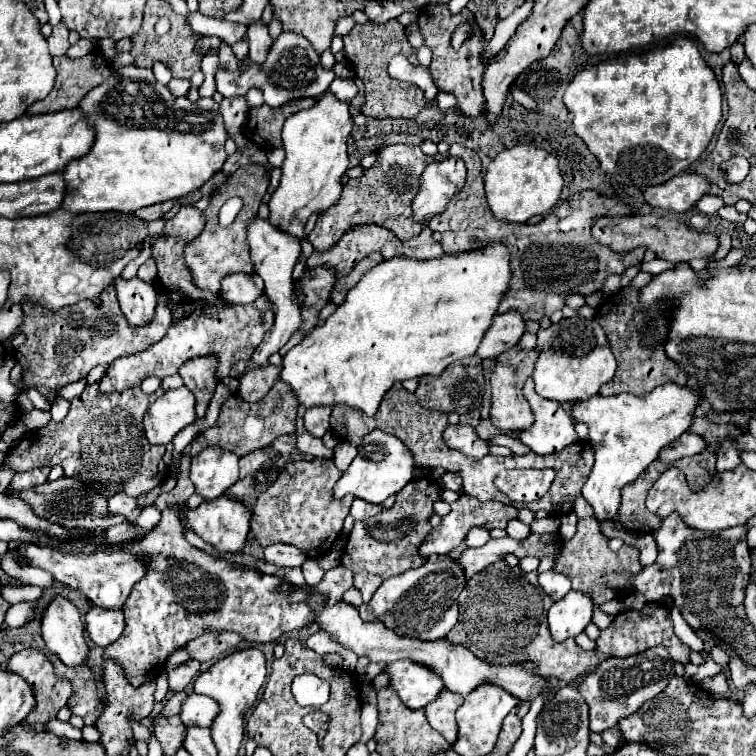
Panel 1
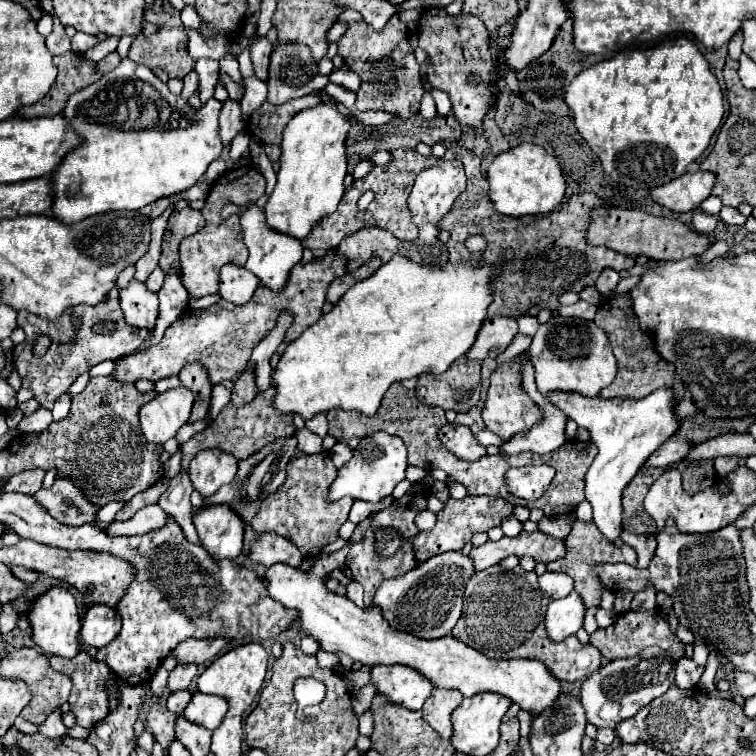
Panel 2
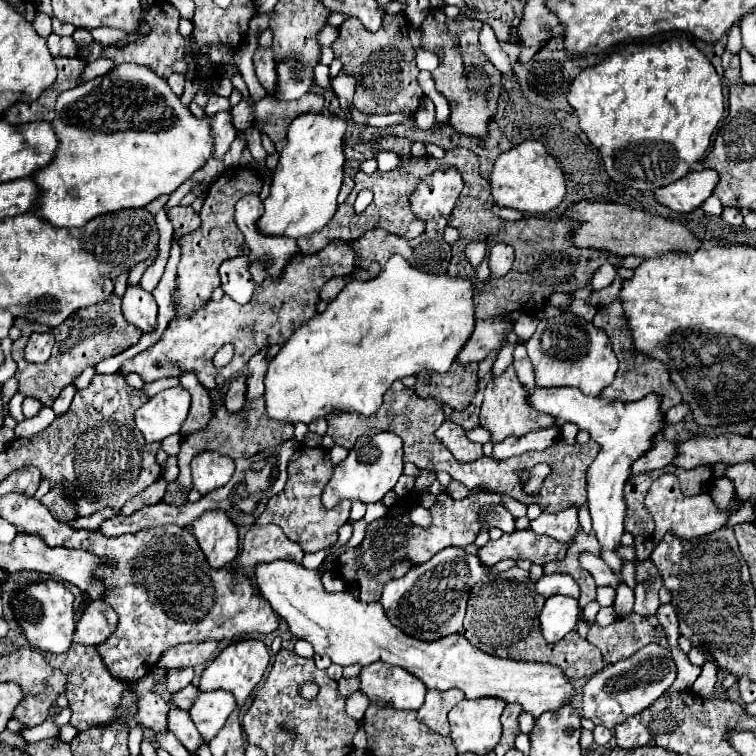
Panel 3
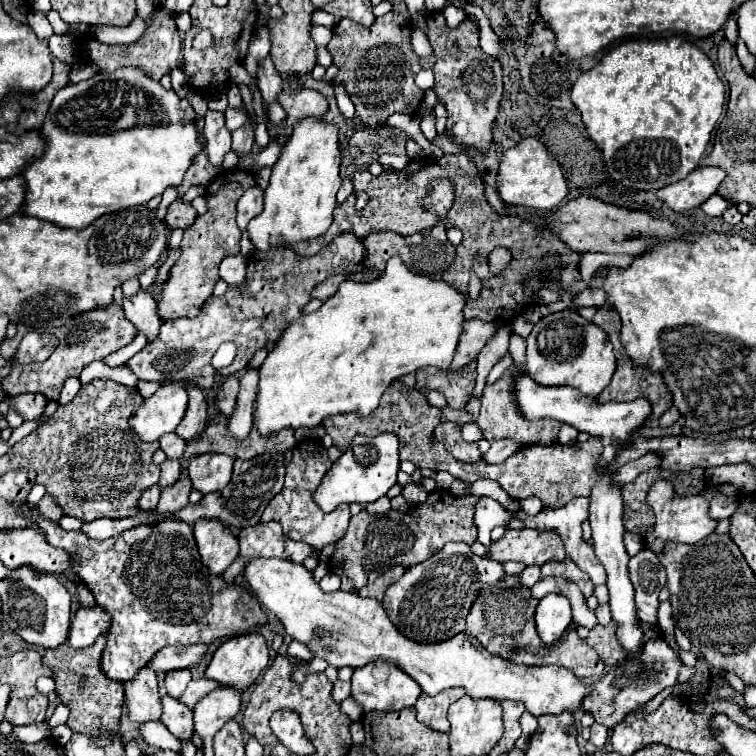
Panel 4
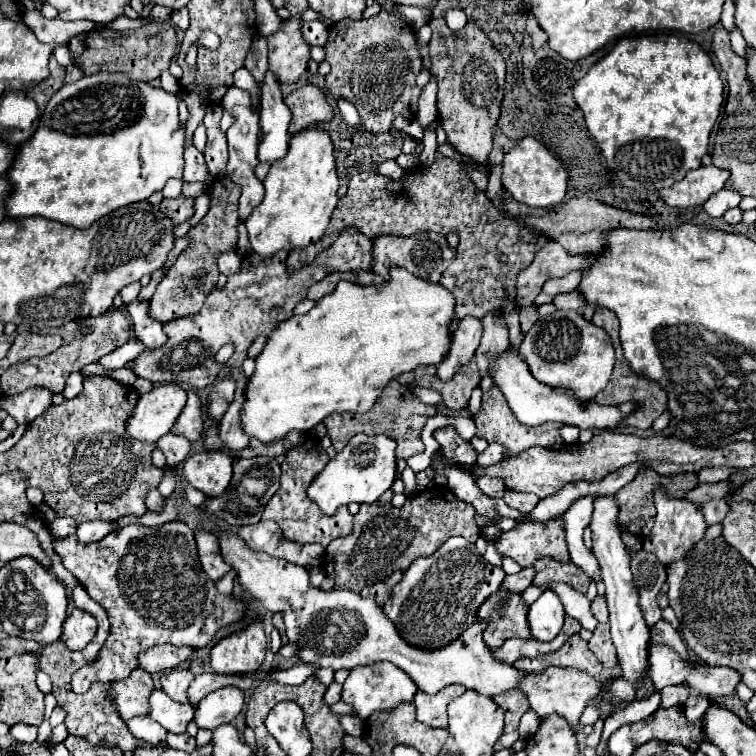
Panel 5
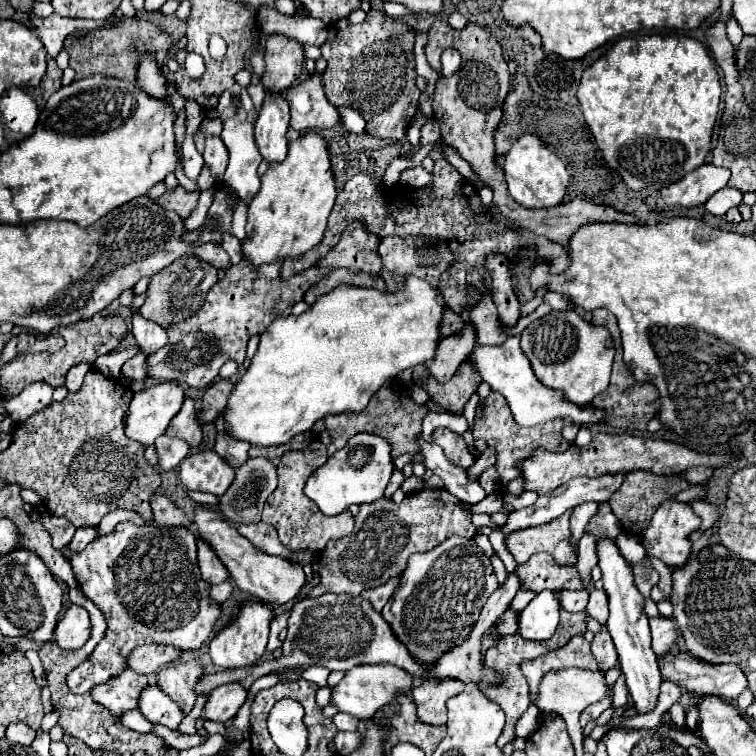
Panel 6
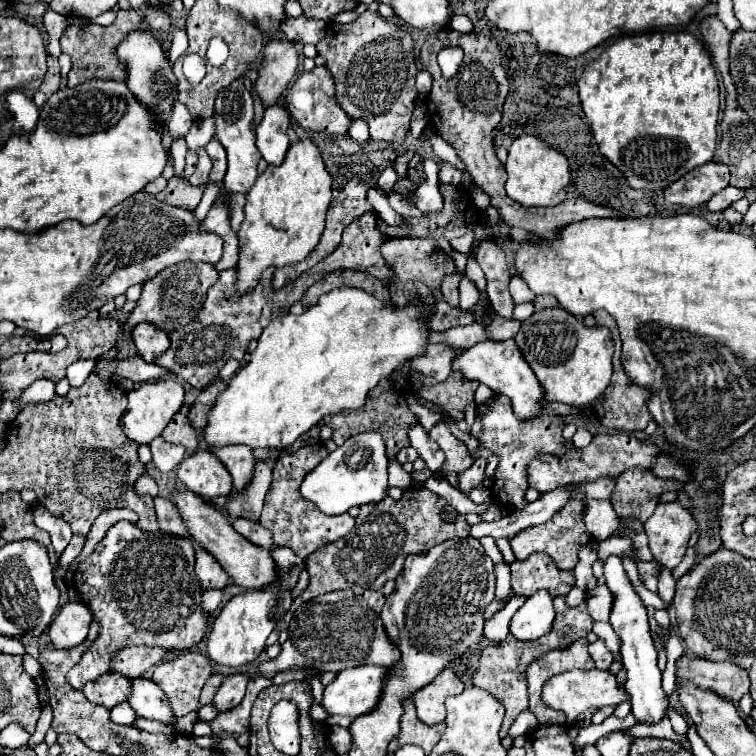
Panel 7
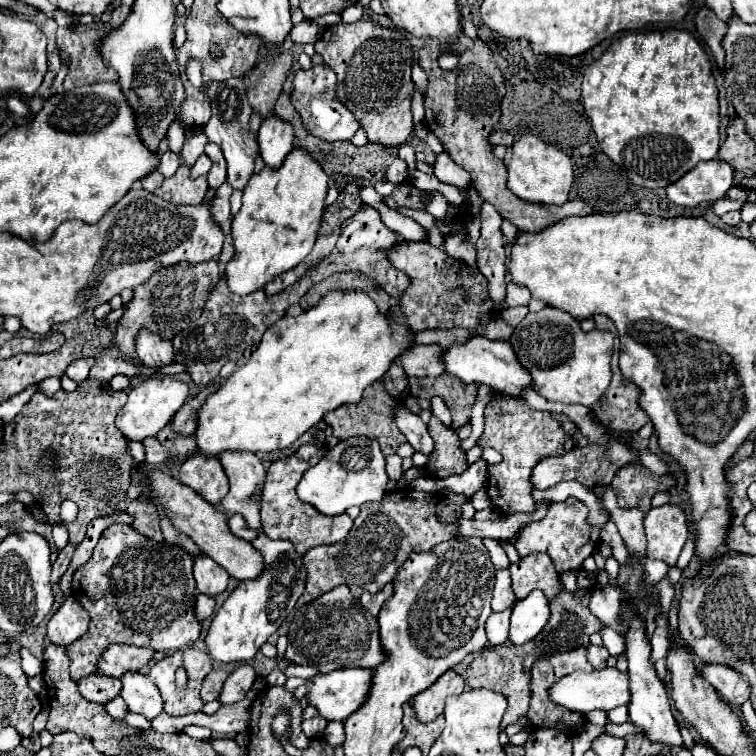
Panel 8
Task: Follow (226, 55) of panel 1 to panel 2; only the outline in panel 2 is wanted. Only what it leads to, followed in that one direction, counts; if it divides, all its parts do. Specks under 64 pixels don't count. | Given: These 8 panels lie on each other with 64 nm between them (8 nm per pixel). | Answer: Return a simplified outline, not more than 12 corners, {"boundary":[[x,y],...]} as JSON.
{"boundary":[[236,56],[220,60],[220,72],[232,76],[234,82],[242,80]]}

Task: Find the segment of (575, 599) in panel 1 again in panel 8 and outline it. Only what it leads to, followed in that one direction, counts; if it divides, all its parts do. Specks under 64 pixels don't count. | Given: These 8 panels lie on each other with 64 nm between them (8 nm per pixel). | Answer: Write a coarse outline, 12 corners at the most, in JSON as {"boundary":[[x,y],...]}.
{"boundary":[[540,590],[514,604],[510,642],[524,646],[548,622]]}

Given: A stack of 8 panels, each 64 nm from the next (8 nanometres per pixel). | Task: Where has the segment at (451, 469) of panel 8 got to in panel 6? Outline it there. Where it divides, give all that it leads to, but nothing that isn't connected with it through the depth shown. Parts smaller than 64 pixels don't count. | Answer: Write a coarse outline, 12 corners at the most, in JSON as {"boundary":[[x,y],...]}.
{"boundary":[[436,428],[432,440],[446,458],[464,470],[474,464],[466,442],[448,428]]}

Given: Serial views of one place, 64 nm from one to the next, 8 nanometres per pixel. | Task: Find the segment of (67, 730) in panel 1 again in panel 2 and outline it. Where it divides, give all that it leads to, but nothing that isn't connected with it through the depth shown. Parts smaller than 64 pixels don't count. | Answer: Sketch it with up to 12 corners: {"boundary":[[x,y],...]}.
{"boundary":[[54,710],[46,722],[38,728],[44,736],[64,736],[58,710]]}

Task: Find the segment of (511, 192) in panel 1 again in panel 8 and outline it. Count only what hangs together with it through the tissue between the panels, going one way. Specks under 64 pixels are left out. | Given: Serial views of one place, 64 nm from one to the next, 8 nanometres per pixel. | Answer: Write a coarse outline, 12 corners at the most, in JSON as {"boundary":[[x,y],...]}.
{"boundary":[[526,134],[506,162],[508,188],[528,202],[564,204],[572,160]]}

